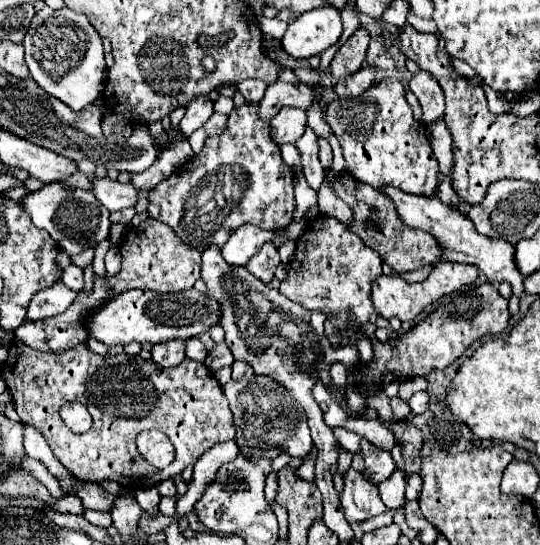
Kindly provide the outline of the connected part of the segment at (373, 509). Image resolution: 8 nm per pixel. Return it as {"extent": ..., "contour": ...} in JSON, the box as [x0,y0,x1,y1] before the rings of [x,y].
{"extent":[340,469,386,523],"contour":[[[348,469],[348,473],[344,475],[344,493],[340,501],[350,523],[362,523],[386,511],[376,485],[372,485],[362,473],[354,469]]]}

